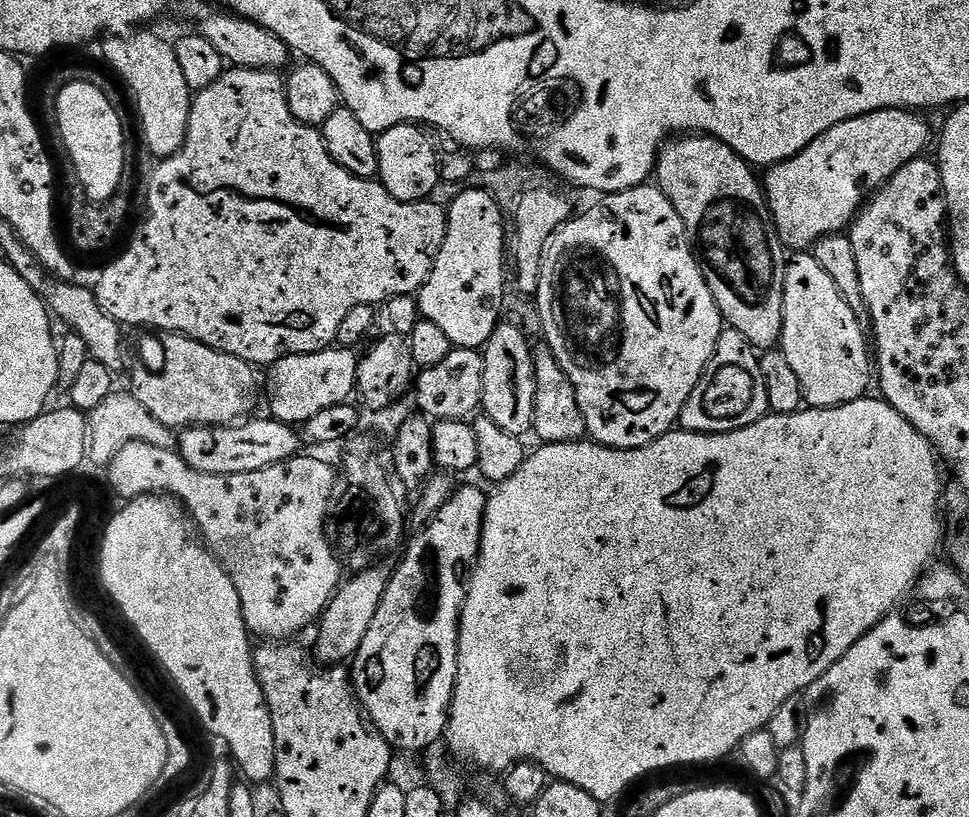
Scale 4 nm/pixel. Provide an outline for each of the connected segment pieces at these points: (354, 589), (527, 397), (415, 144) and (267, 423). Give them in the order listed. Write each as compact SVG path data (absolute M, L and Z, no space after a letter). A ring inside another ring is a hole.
M366 568L352 574L349 580L347 577L337 588L332 601L320 613L318 627L315 629L317 632L314 660L317 665L347 665L355 656L358 646L362 646L362 638L366 638L366 630L370 630L370 622L378 610L378 602L382 602L382 594L388 585L388 576L385 573L380 573L376 568Z
M511 323L497 324L494 334L488 339L482 351L484 354L484 373L482 374L482 412L489 416L502 430L512 436L527 437L533 431L534 402L536 401L536 361L533 345L528 345L529 337L523 328Z
M409 122L387 128L376 136L376 153L378 154L378 183L384 187L398 202L418 204L427 201L434 186L440 179L440 161L438 148L424 132L423 127Z
M273 418L266 420L245 419L234 424L216 424L213 428L186 428L179 433L178 451L180 457L194 470L202 474L246 474L274 466L288 460L301 451L300 436L295 427Z

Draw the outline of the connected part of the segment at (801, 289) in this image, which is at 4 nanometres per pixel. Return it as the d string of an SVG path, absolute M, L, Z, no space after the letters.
M811 254L797 256L800 257L787 265L784 274L784 325L779 347L786 354L786 362L790 362L790 370L794 370L798 382L802 382L804 404L809 408L837 408L865 399L869 395L868 387L874 384L874 356L865 325L864 328L860 325L861 317L850 310L850 304L842 298L838 286L834 286L834 278L818 266L816 259Z

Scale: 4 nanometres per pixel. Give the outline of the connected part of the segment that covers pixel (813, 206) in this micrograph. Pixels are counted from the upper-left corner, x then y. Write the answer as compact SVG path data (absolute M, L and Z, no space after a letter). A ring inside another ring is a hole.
M887 108L858 118L850 118L846 122L838 122L838 126L830 126L826 134L814 138L814 142L810 142L806 150L794 154L794 158L783 160L767 169L765 176L768 177L763 177L762 191L767 199L768 211L772 214L772 222L781 245L788 250L808 250L824 236L843 233L856 219L865 203L866 194L886 183L894 174L898 174L902 166L925 155L928 124L920 116L923 115L916 110Z

